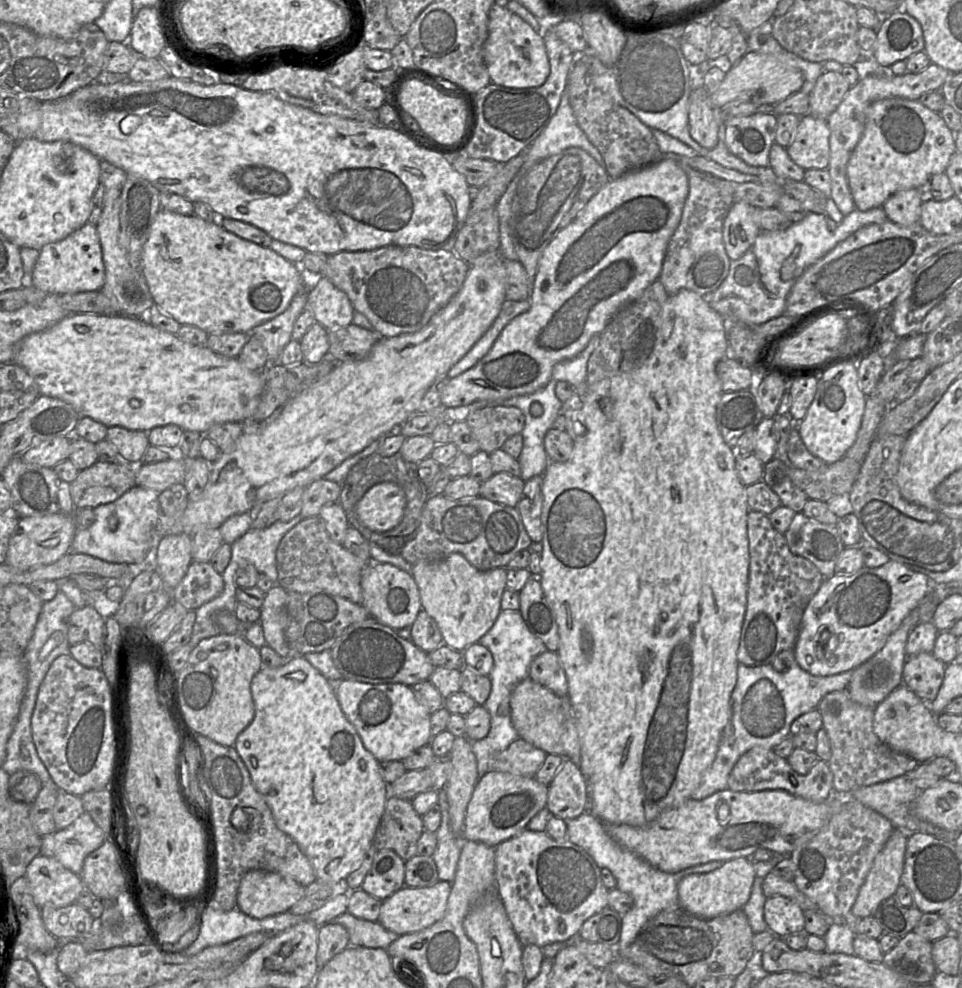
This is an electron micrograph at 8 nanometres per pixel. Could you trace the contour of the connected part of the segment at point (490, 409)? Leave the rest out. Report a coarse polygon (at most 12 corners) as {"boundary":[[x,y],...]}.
{"boundary":[[485,406],[466,423],[489,454],[521,434],[514,406]]}

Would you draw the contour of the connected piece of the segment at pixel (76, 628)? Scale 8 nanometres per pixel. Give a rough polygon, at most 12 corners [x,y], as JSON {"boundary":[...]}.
{"boundary":[[93,606],[68,620],[69,644],[87,642],[101,651],[105,617]]}

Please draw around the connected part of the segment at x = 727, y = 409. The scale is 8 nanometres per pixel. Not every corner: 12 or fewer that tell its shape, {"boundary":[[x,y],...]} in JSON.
{"boundary":[[748,389],[723,392],[716,407],[734,448],[763,416]]}

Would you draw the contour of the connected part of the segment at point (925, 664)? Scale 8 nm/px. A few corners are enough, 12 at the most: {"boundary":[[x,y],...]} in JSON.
{"boundary":[[932,653],[907,657],[903,684],[932,702],[946,665]]}

